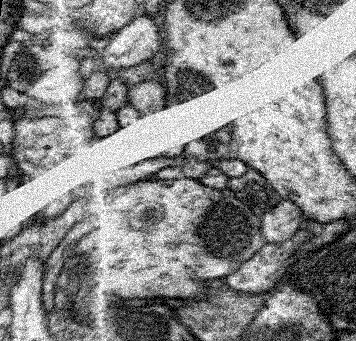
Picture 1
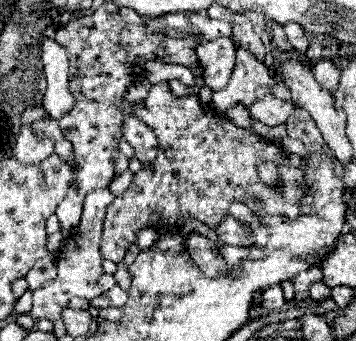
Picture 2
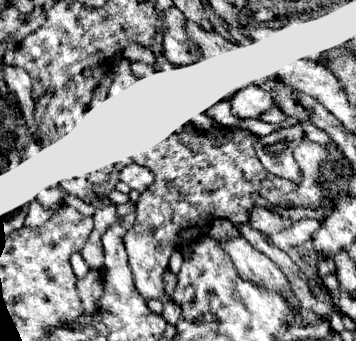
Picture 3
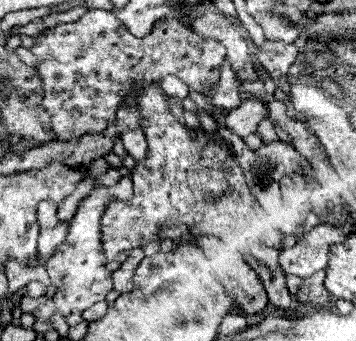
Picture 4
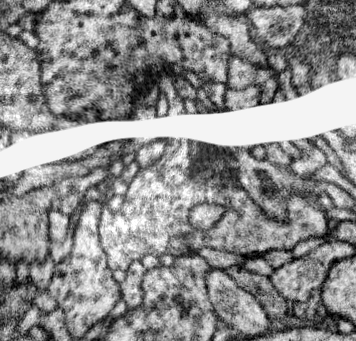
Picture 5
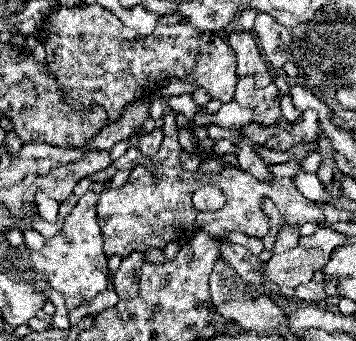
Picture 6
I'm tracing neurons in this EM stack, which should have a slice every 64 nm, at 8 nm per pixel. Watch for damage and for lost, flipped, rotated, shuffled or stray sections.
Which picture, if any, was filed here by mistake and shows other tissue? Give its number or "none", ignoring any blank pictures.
1

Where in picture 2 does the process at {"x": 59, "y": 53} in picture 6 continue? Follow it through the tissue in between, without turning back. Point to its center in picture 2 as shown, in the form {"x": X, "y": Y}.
{"x": 105, "y": 49}

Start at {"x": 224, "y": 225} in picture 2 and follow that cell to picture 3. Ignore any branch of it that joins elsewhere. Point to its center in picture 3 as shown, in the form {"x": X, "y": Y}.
{"x": 263, "y": 221}

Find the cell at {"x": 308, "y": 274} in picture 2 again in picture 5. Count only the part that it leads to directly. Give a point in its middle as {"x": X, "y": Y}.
{"x": 312, "y": 311}

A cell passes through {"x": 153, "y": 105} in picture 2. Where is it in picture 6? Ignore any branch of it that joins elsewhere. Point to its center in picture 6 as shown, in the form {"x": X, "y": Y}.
{"x": 154, "y": 206}

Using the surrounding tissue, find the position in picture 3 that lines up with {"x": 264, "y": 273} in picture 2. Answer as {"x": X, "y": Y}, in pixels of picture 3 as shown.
{"x": 302, "y": 267}

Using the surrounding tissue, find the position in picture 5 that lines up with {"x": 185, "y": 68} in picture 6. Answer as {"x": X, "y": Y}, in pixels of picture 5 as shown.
{"x": 182, "y": 57}

